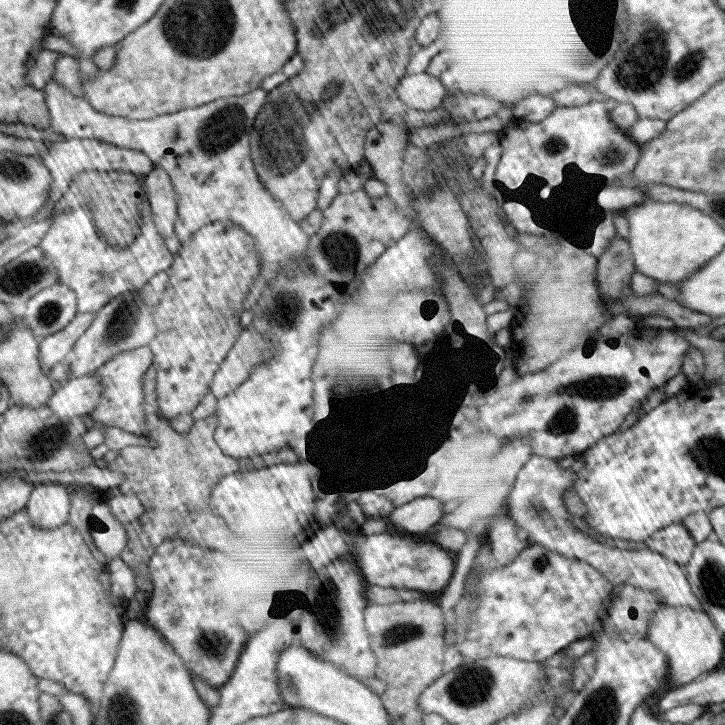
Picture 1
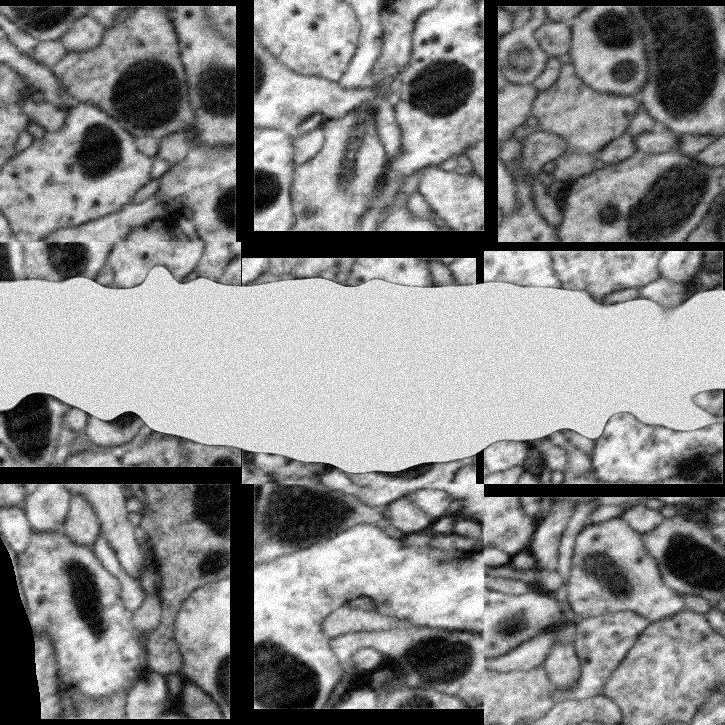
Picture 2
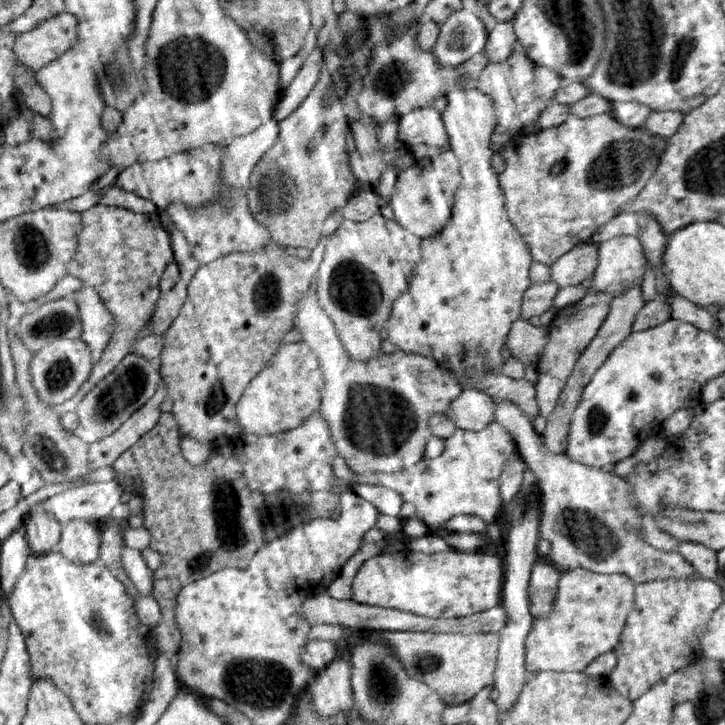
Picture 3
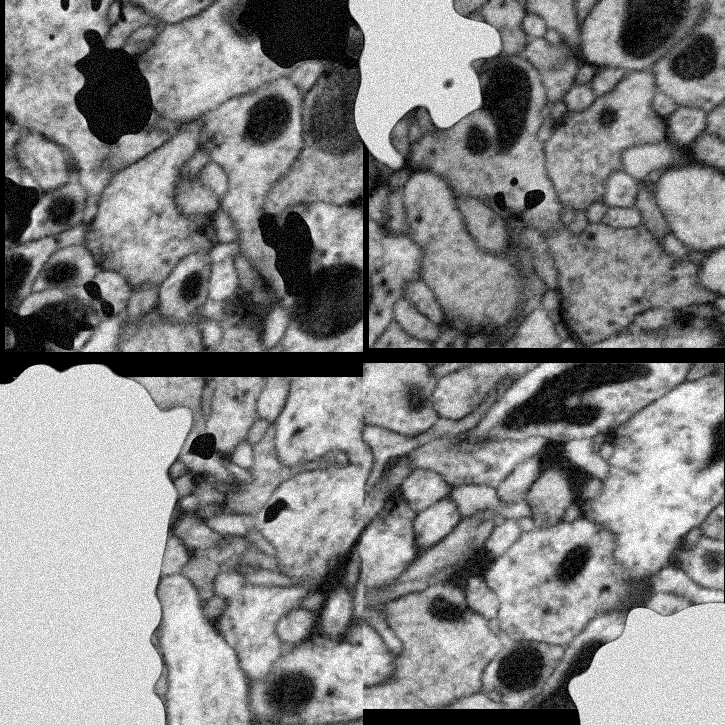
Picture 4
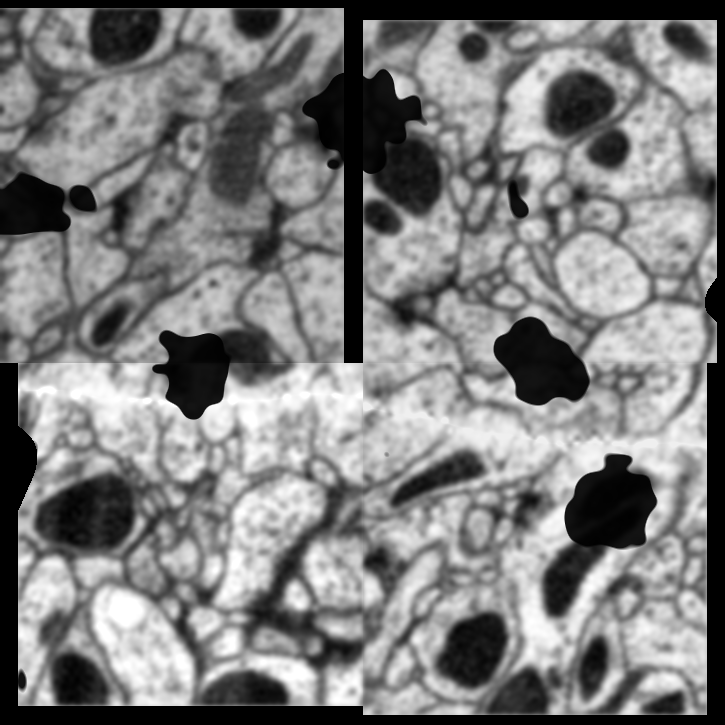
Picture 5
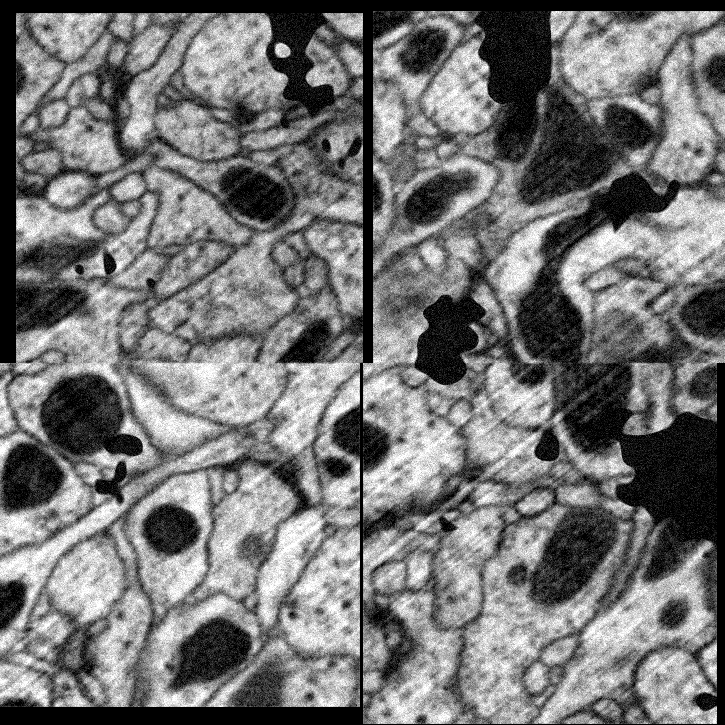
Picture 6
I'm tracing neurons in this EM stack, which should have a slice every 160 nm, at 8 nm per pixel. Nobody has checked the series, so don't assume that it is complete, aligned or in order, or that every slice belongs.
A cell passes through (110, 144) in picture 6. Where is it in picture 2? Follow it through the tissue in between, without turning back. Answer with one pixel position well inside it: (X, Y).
(492, 516)

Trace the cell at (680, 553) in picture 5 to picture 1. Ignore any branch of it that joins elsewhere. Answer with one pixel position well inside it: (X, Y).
(674, 543)

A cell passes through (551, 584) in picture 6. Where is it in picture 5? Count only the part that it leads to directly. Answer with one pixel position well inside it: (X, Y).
(482, 253)

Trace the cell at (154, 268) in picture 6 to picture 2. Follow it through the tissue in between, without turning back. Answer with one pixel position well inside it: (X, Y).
(531, 655)

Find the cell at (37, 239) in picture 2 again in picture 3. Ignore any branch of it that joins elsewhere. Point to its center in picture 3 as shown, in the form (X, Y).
(34, 176)

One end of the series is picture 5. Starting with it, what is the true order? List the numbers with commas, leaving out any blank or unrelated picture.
5, 4, 1, 3, 2, 6

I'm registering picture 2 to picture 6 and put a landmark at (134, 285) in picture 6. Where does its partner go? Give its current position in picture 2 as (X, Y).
(561, 655)

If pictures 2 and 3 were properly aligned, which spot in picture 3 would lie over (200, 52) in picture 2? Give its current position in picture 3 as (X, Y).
(164, 36)

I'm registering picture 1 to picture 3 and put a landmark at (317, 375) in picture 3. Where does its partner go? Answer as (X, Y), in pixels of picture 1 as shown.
(296, 342)

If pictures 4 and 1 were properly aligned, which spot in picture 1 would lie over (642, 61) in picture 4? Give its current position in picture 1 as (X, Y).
(595, 78)

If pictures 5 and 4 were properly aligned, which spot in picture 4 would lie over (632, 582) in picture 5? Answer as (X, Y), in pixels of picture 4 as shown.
(711, 527)

